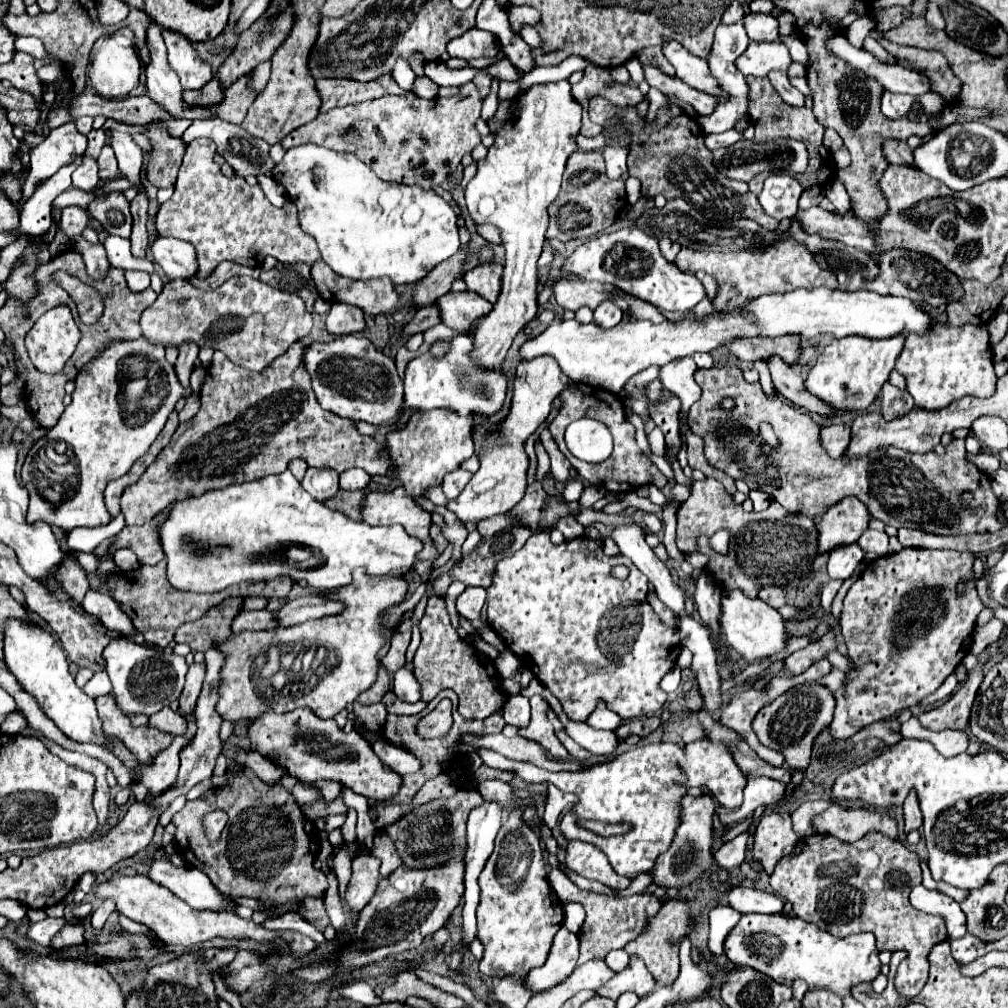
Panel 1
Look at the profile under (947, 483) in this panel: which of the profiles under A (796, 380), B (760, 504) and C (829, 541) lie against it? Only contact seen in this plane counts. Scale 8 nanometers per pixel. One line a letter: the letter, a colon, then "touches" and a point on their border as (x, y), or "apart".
A: touches (790, 403)
B: touches (762, 492)
C: touches (842, 499)

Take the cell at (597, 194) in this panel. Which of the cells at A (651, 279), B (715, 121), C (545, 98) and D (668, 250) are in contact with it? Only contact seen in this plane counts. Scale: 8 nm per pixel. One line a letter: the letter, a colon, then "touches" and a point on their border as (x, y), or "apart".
A: touches (593, 236)
B: apart
C: touches (558, 193)
D: apart

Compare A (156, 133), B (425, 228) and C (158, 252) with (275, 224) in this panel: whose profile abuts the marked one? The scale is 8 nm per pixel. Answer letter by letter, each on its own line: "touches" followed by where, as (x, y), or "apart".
A: touches (180, 165)
B: touches (305, 232)
C: touches (191, 245)

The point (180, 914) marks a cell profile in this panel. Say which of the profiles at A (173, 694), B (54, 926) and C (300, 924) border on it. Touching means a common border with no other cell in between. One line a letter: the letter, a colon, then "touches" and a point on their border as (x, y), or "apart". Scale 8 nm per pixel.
A: apart
B: apart
C: touches (290, 930)

